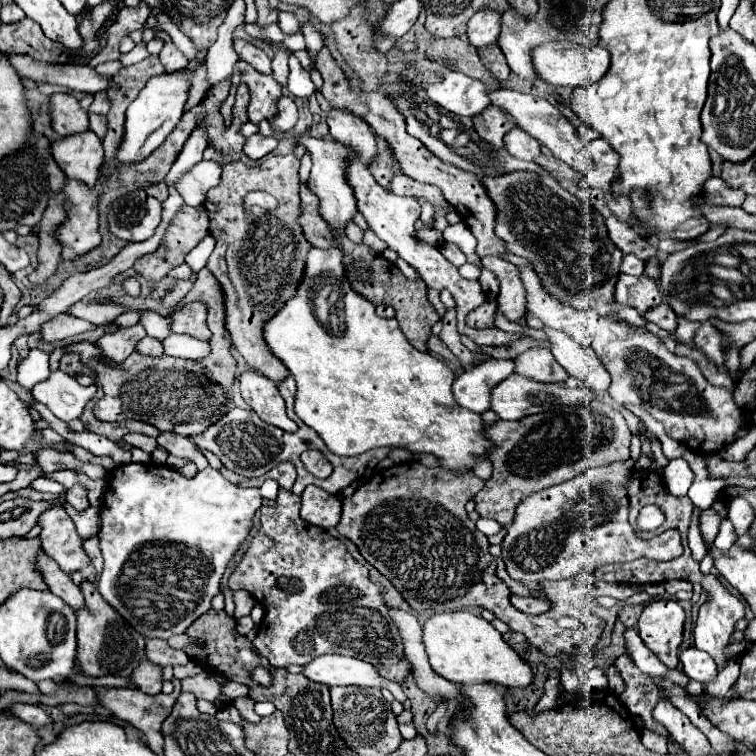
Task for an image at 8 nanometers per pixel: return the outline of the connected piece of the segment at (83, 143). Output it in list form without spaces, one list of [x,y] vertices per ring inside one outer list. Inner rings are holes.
[[[93,131],[59,139],[53,143],[51,153],[67,179],[83,181],[87,187],[99,181],[105,155],[101,139]]]

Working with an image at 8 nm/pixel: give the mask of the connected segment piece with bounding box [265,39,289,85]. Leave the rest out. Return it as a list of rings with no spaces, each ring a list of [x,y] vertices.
[[[265,39],[267,45],[271,45],[271,49],[275,51],[275,59],[273,59],[273,75],[275,79],[281,83],[281,85],[287,85],[287,75],[289,75],[289,67],[287,67],[287,59],[289,59],[289,53],[281,47],[275,47],[269,39]]]

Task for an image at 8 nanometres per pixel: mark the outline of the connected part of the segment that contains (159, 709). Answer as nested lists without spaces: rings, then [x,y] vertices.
[[[173,677],[171,681],[175,687],[171,695],[145,695],[137,689],[97,689],[99,695],[103,695],[103,707],[107,707],[115,717],[129,721],[141,733],[147,733],[151,729],[161,731],[163,721],[167,719],[167,715],[171,715],[171,709],[179,697],[179,680]]]

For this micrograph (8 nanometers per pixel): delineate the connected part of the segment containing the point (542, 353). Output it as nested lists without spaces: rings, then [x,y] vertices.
[[[535,347],[525,351],[515,359],[515,373],[541,381],[541,383],[555,383],[565,381],[569,375],[567,371],[555,361],[553,353],[543,347]]]

